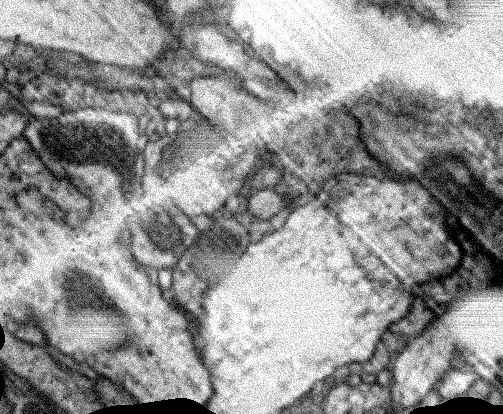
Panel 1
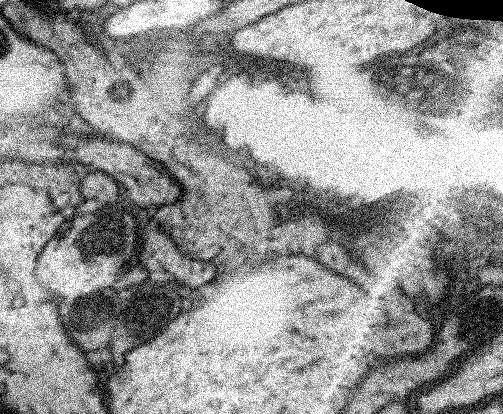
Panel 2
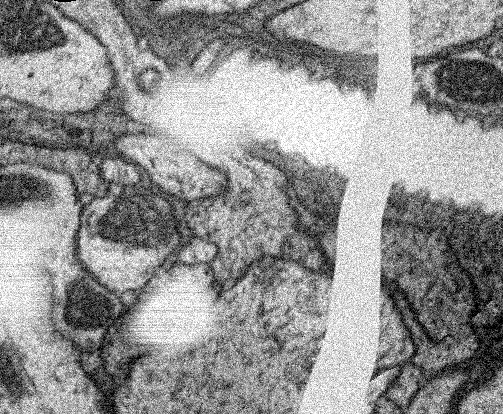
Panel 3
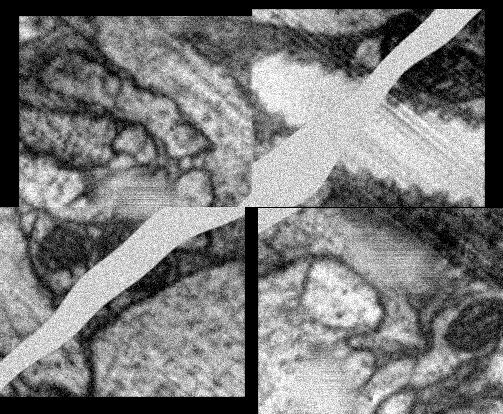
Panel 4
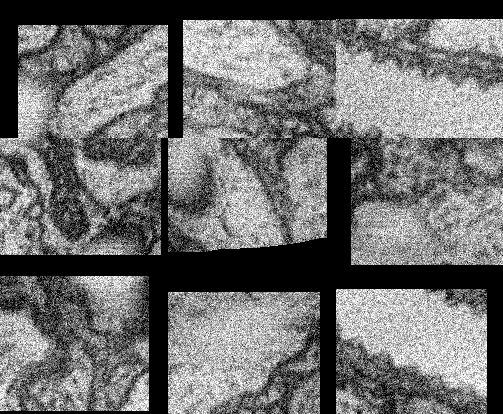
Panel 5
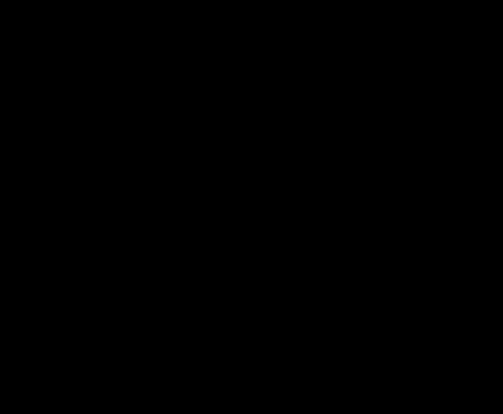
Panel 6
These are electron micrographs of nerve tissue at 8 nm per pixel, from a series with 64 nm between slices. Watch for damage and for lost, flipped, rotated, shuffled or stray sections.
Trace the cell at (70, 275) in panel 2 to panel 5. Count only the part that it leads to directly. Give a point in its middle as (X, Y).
(120, 150)

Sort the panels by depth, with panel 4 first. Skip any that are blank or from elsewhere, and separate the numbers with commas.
4, 2, 3, 1, 5

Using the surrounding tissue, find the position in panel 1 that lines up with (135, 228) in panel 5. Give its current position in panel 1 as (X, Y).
(230, 236)

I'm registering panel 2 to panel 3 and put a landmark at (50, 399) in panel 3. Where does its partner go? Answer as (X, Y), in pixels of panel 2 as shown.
(61, 396)

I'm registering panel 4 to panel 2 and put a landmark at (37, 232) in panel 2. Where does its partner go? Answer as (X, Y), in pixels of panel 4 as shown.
(76, 182)

